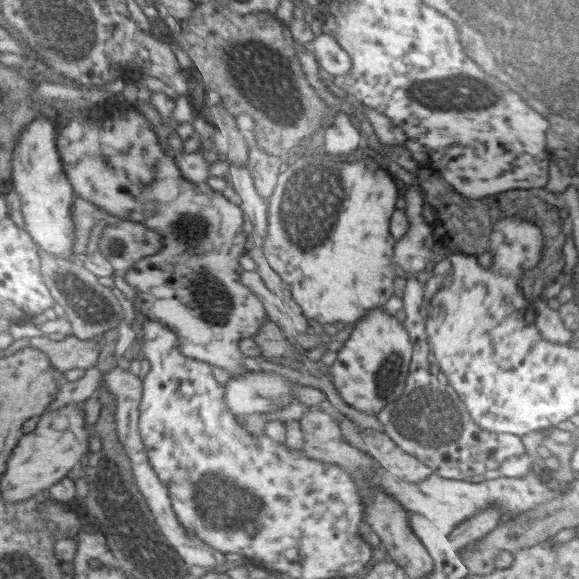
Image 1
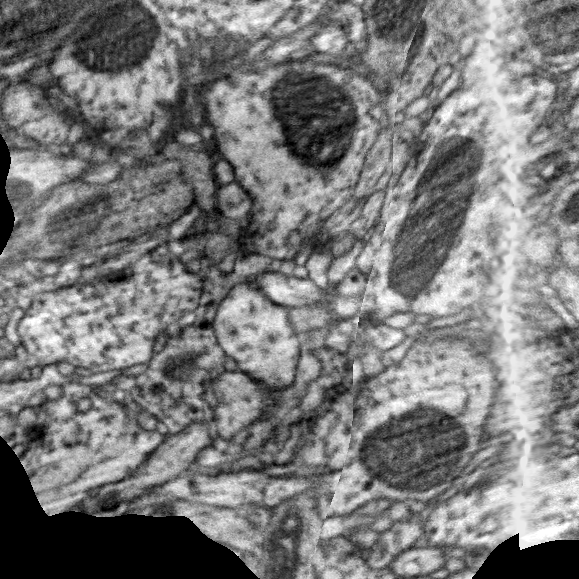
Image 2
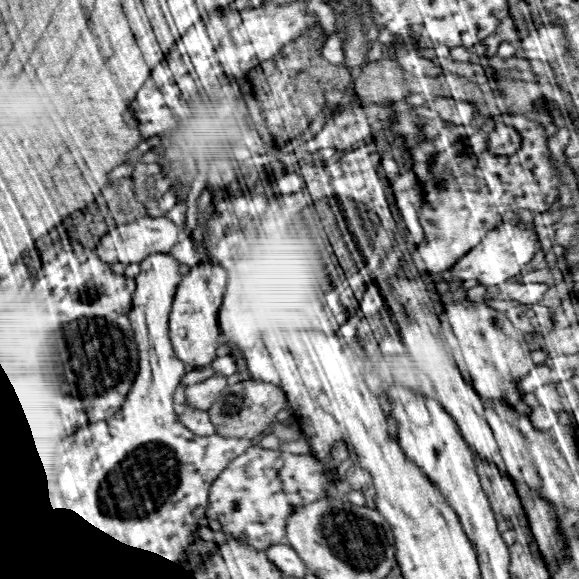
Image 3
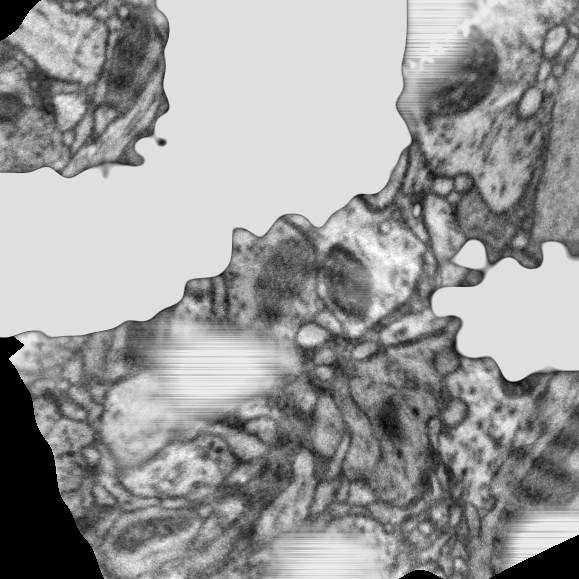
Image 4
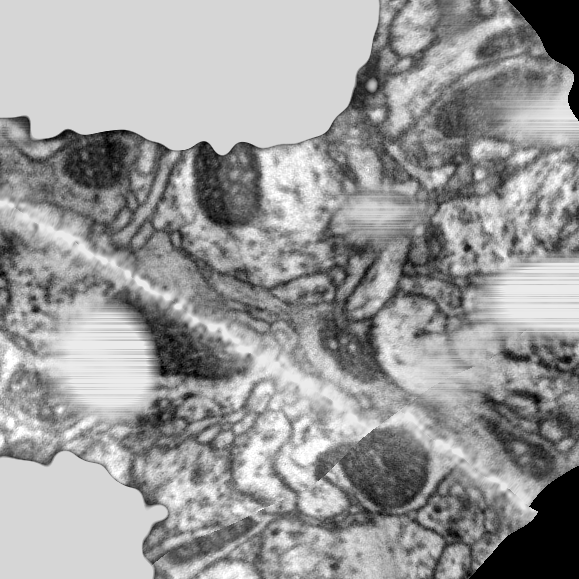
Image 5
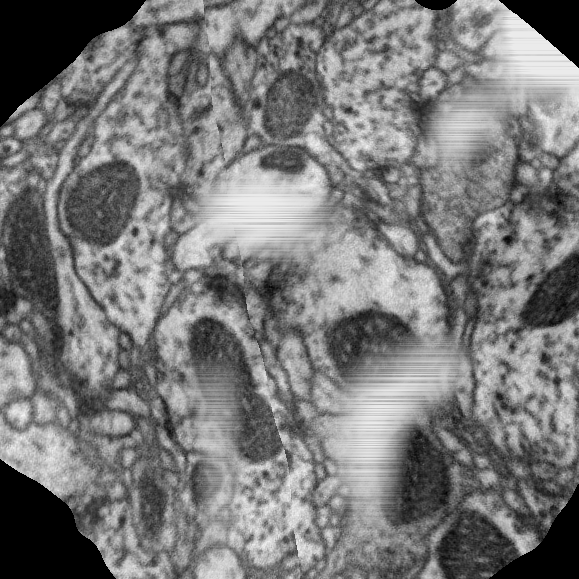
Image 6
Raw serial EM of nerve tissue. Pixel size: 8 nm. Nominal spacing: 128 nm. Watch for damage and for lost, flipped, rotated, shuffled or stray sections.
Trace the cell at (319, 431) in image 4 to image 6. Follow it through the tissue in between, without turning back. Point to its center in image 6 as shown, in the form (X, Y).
(336, 431)

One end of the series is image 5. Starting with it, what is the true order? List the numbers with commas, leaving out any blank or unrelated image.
5, 2, 6, 1, 4, 3

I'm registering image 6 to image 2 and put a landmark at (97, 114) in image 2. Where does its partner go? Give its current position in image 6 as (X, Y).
(551, 218)

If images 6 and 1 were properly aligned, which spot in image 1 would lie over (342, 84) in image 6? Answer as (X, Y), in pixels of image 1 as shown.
(485, 392)

